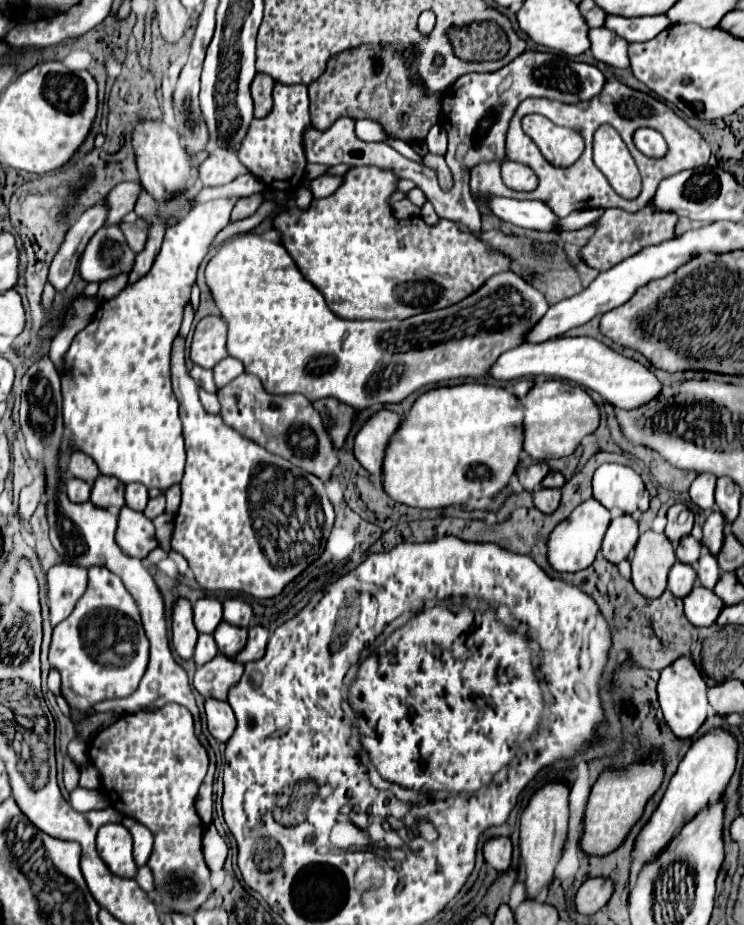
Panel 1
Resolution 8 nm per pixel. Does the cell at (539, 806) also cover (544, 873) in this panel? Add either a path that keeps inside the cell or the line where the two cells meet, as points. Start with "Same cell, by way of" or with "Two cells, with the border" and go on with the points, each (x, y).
Same cell, by way of (548, 839)

